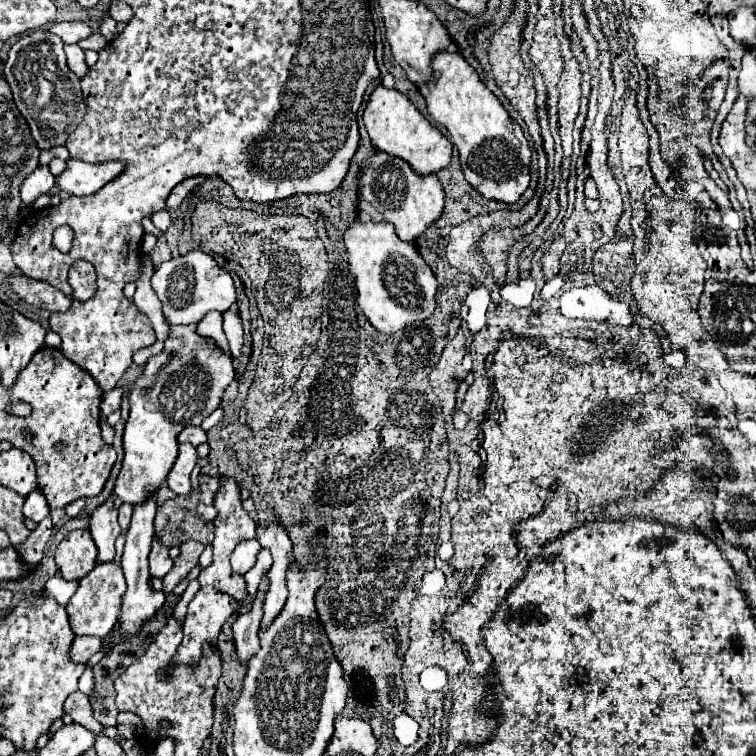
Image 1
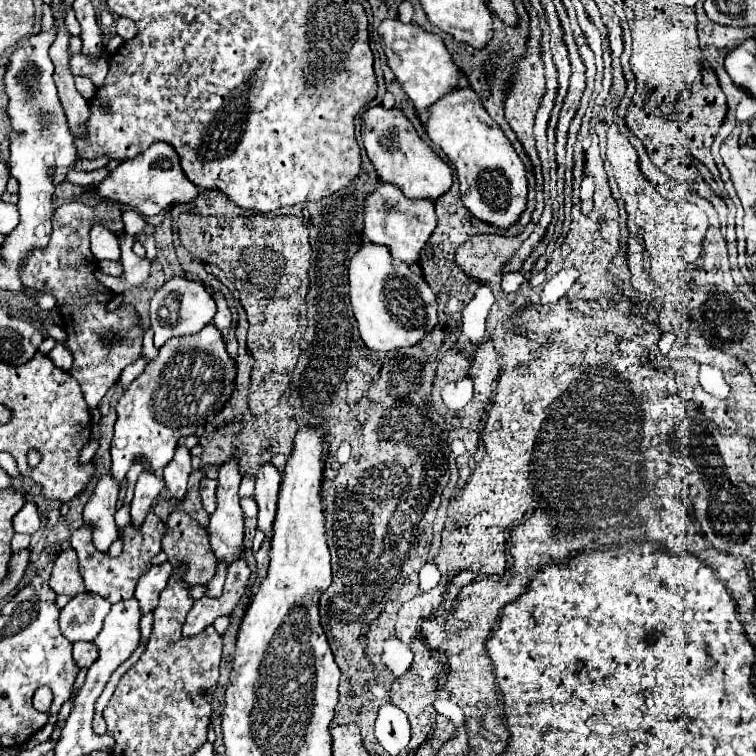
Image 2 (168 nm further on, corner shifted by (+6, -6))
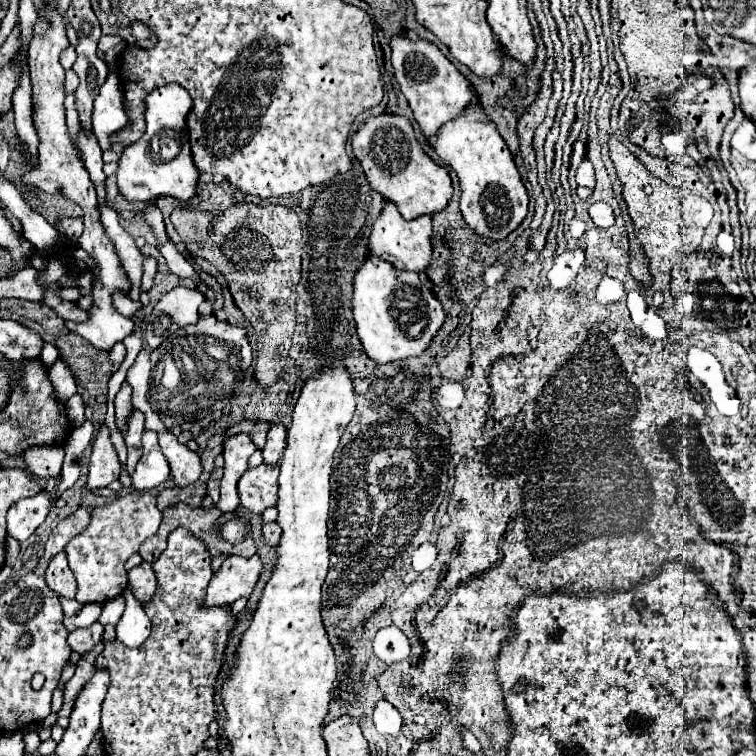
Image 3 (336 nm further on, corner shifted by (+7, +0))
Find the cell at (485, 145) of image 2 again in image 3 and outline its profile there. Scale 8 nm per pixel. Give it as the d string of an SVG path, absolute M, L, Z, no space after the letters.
M469 103L461 115L443 123L435 139L437 155L455 169L461 185L461 213L471 229L489 239L505 239L527 215L527 189L513 155L485 111Z

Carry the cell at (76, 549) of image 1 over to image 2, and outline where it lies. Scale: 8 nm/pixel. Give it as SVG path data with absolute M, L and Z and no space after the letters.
M72 547L64 549L56 557L50 585L54 593L62 593L68 597L76 597L80 595L80 591L84 591L84 583L82 583L78 563L76 563L76 551Z

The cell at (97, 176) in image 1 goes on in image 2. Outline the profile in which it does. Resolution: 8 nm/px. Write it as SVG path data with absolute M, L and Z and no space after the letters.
M156 141L150 145L150 149L136 155L134 159L122 161L98 187L88 189L88 193L96 193L104 199L128 205L140 215L150 217L176 203L190 203L198 195L198 187L184 175L176 151L168 143Z

